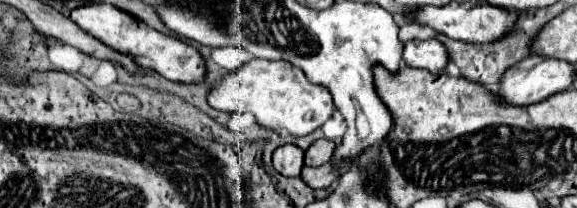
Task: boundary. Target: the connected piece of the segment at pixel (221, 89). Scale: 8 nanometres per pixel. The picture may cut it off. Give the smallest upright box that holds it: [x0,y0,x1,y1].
[207,59,333,135]

